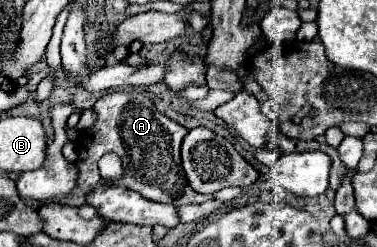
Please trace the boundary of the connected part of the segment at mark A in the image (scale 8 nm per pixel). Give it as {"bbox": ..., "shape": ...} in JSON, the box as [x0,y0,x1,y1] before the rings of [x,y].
{"bbox":[66,92,214,208],"shape":[[[112,92],[98,98],[94,104],[98,114],[98,122],[80,132],[76,152],[78,152],[78,170],[82,172],[82,180],[78,180],[78,188],[74,188],[74,196],[66,200],[70,206],[84,206],[86,196],[102,186],[102,178],[98,174],[98,160],[106,152],[116,152],[122,158],[126,168],[126,180],[118,180],[118,186],[134,190],[142,194],[146,200],[172,204],[176,208],[186,204],[202,204],[206,200],[214,200],[214,194],[198,194],[184,182],[184,172],[180,166],[180,144],[184,134],[188,132],[178,122],[160,114],[154,102],[138,92]]]}

